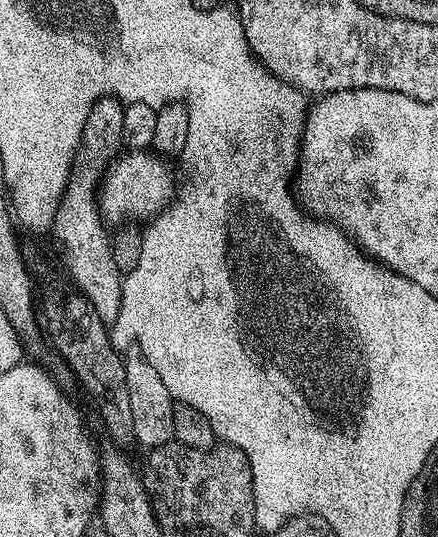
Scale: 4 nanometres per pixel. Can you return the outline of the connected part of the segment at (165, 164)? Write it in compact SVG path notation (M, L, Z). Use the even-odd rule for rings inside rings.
M149 152L150 154L127 153L118 156L117 160L109 166L109 171L105 174L99 190L99 208L102 218L110 226L115 225L114 227L133 223L136 217L141 220L141 223L148 222L175 200L173 169L169 166L172 164L166 158L154 155L152 152Z

